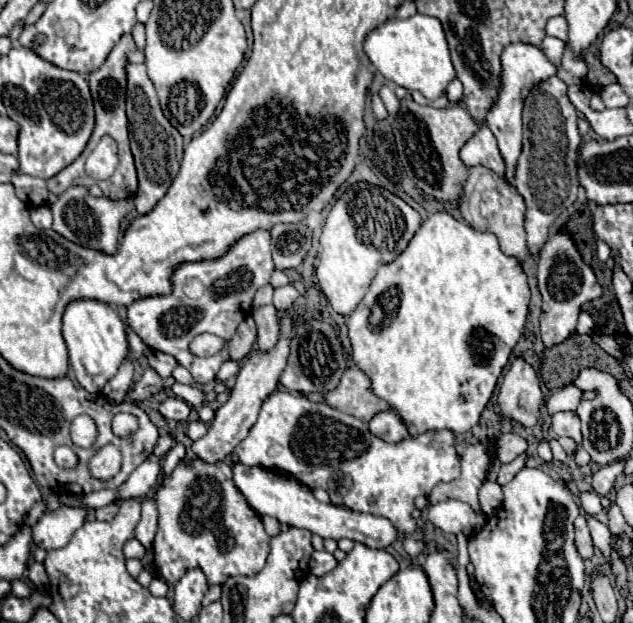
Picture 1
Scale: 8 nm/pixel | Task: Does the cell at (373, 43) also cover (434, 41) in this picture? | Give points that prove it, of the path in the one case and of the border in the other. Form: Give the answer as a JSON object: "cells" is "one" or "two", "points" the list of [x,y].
{"cells":"one","points":[[428,50],[439,47],[435,41]]}

